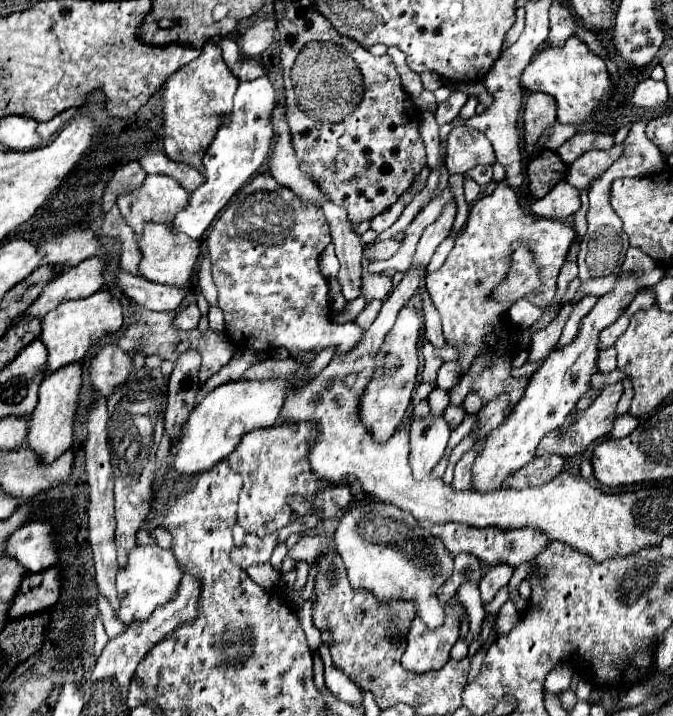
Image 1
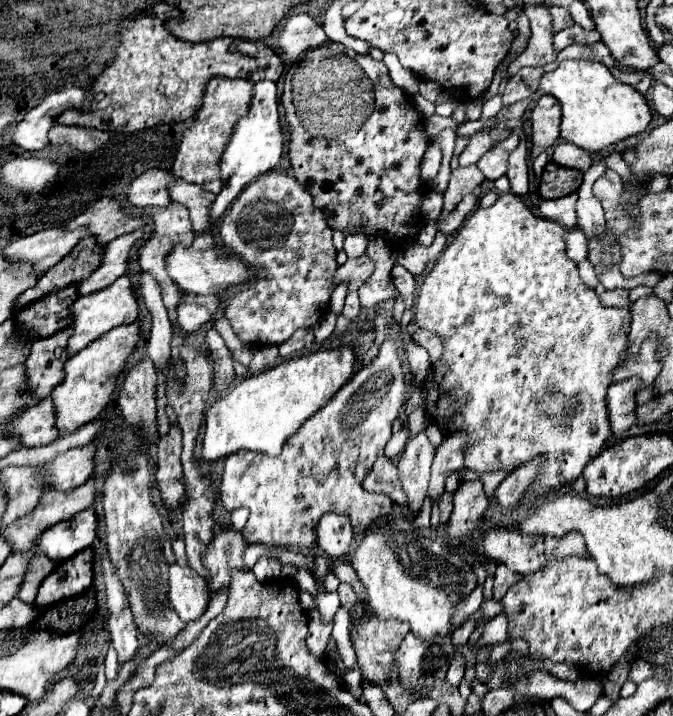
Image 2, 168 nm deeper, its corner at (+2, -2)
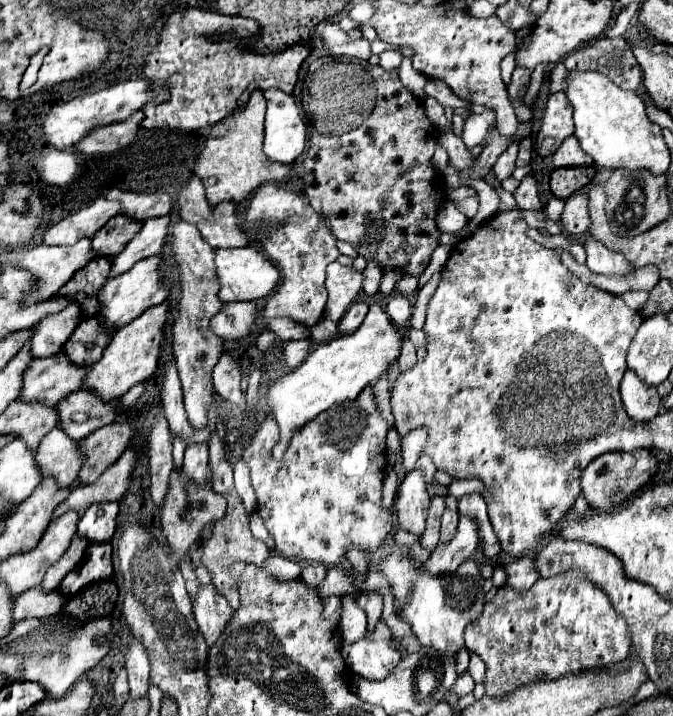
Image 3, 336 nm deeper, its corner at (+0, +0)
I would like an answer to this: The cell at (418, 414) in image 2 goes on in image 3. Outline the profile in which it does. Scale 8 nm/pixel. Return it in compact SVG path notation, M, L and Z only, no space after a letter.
M414 430L402 438L402 466L406 472L414 468L424 442L426 442L426 430Z

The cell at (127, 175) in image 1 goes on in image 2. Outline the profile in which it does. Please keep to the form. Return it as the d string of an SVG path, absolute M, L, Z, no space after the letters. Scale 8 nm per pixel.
M148 168L130 180L126 200L132 206L164 206L172 202L166 184L168 180L164 180L164 170Z

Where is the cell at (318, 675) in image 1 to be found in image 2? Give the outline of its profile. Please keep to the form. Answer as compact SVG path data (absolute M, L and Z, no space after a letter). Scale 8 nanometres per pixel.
M314 610L310 612L310 622L308 622L308 650L314 656L324 656L328 640L330 640L330 632L332 632L332 622L324 624L320 620L320 614Z

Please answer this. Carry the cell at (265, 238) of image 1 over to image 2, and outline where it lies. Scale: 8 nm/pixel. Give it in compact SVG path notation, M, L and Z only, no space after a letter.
M266 172L256 178L240 196L230 204L228 212L220 222L220 240L226 250L234 254L246 268L252 272L252 280L240 284L234 294L230 294L224 316L230 320L234 334L246 342L256 346L282 344L298 328L314 328L322 318L322 312L328 308L328 300L332 294L332 282L336 272L336 248L332 246L332 228L326 224L320 208L314 206L312 196L302 184L288 174L282 172Z

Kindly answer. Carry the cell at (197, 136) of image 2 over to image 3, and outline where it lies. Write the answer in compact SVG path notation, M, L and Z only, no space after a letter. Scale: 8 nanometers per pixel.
M254 92L250 96L250 102L232 114L230 118L224 118L216 126L212 126L212 134L202 148L202 154L196 160L194 174L202 180L206 188L206 198L210 204L220 202L244 202L256 188L260 188L266 182L286 182L288 174L292 170L290 164L272 162L262 152L264 142L264 114L266 114L266 100L262 92Z

